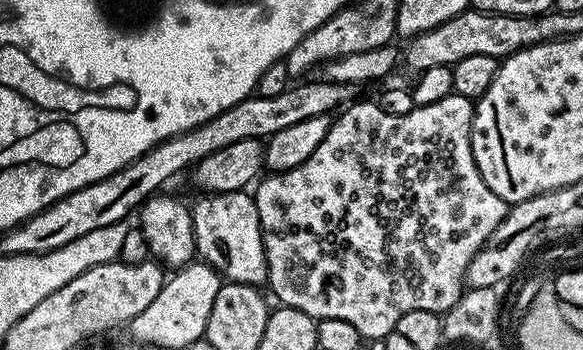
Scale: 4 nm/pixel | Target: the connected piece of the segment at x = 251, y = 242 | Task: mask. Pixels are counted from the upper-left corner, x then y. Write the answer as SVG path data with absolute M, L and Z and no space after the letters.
M231 190L225 194L205 193L196 203L191 203L190 209L197 255L229 282L263 287L268 280L268 261L255 197L244 190Z

